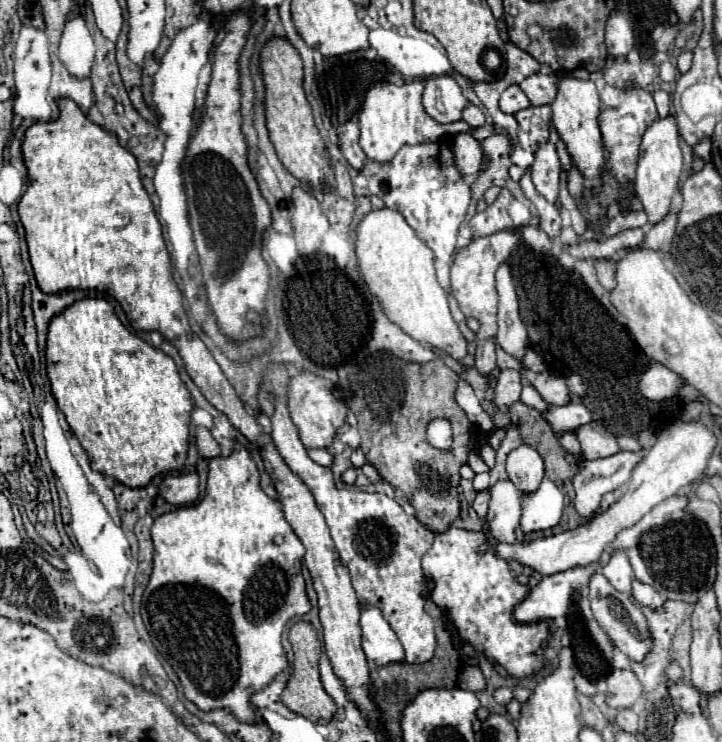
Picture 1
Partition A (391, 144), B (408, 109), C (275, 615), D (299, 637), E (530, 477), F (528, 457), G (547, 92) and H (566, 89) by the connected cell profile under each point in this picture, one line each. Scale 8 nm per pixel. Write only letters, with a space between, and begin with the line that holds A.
A B
C
D
E F
G
H

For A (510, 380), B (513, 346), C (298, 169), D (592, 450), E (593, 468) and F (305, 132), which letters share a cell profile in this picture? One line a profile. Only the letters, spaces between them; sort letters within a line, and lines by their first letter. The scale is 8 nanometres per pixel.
A
B
C F
D
E

